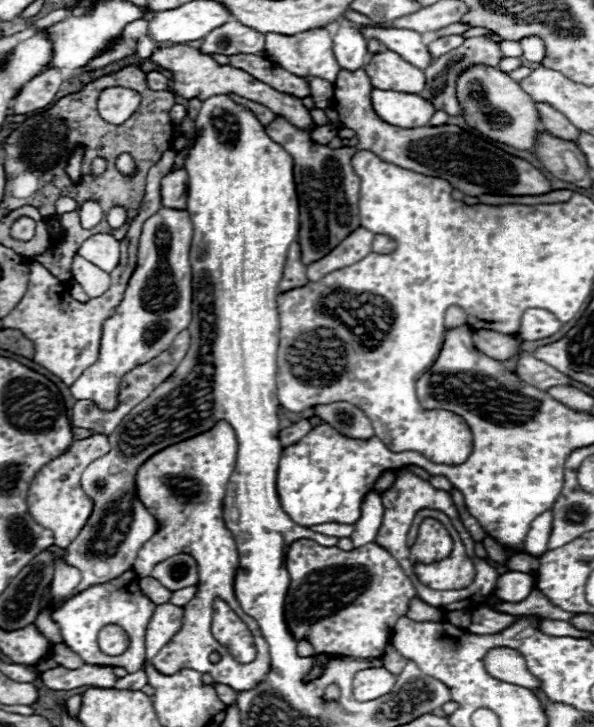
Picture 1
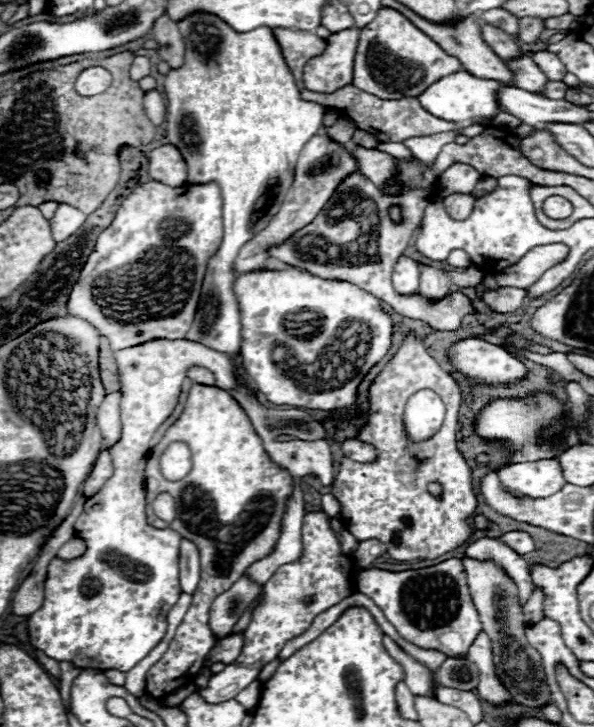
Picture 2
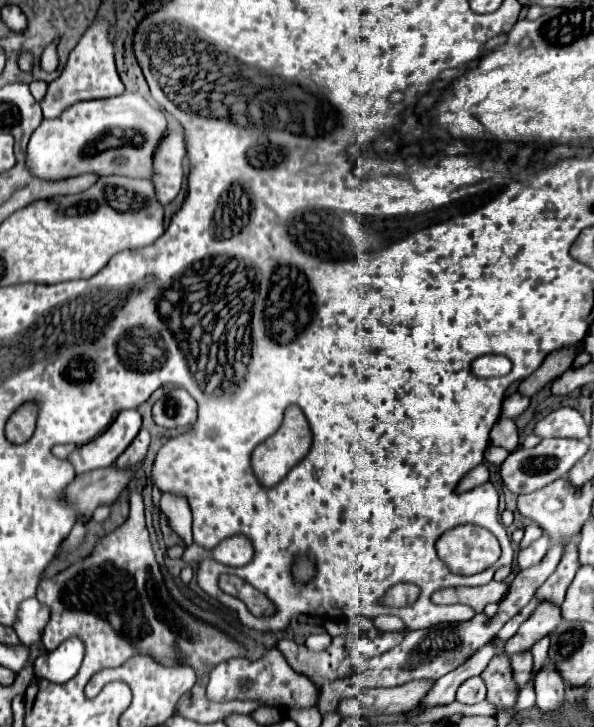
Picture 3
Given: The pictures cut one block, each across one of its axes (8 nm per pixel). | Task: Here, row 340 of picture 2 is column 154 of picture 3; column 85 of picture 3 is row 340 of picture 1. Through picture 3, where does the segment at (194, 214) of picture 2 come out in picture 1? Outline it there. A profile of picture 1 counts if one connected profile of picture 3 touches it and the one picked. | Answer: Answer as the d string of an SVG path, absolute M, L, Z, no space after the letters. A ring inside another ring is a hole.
M160 208L144 222L138 246L138 266L128 282L124 300L120 302L116 314L106 320L102 328L98 360L70 386L76 400L92 400L100 410L106 412L116 410L120 402L118 388L122 378L132 368L146 364L160 352L168 350L174 338L188 328L192 320L192 232L194 228L186 210Z

